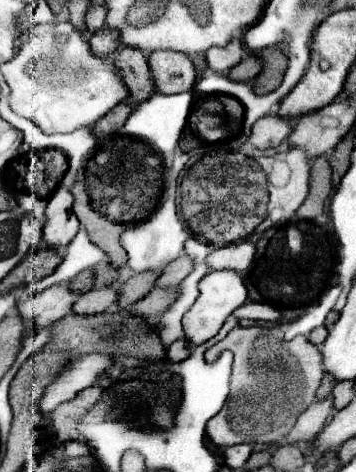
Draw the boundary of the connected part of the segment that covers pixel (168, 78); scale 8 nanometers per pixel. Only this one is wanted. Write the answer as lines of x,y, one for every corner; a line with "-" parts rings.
155,50
149,54
149,68
155,88
161,94
185,92
195,84
195,66
183,52

